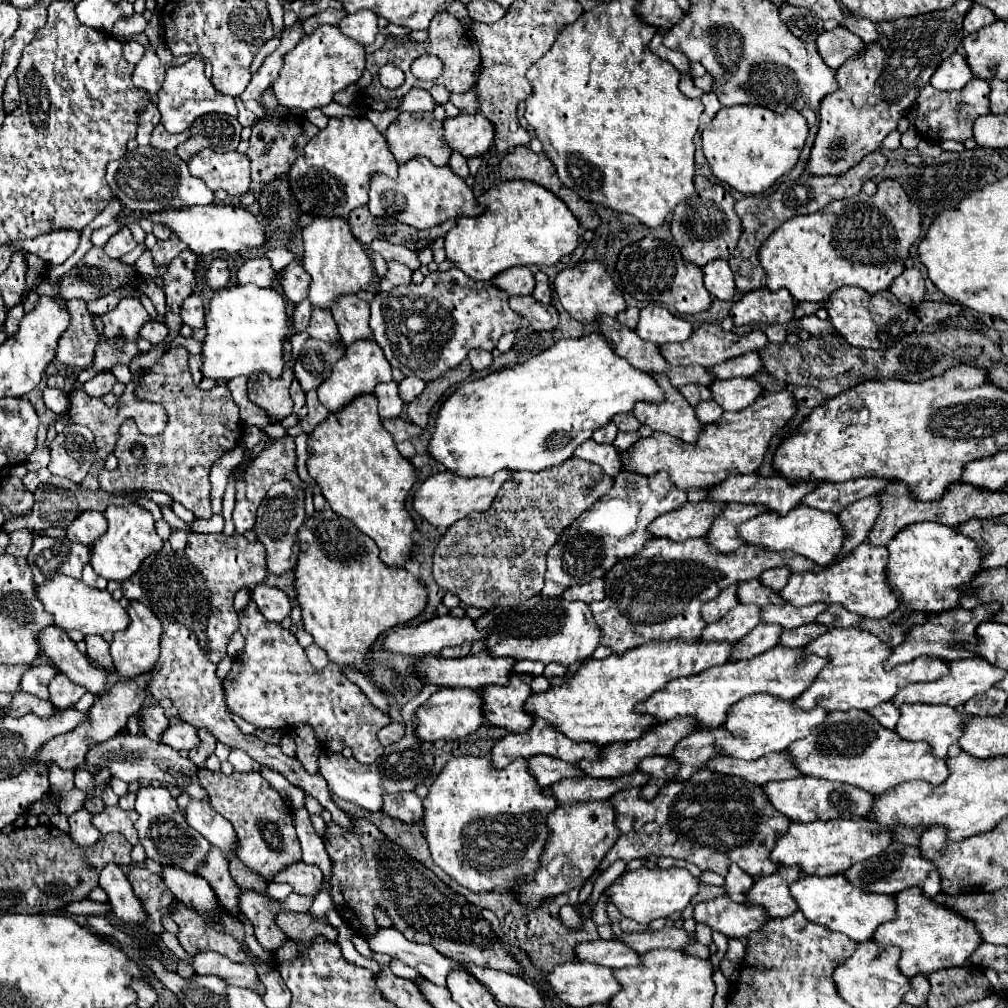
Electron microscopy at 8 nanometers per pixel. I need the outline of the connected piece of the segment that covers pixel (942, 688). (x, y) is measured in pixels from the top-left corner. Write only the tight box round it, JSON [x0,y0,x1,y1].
[893,659,1005,707]

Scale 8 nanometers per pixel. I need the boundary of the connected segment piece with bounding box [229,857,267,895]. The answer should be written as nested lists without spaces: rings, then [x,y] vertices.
[[[237,857],[229,863],[229,871],[231,871],[233,881],[235,881],[241,889],[257,889],[257,891],[263,891],[263,893],[267,895],[267,885],[263,885],[249,869],[245,869],[245,865],[243,865]]]

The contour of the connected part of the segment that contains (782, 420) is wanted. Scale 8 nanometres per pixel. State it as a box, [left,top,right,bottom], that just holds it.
[621,393,797,491]

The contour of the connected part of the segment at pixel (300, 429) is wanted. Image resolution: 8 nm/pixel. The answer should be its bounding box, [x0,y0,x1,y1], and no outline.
[287,391,329,437]

